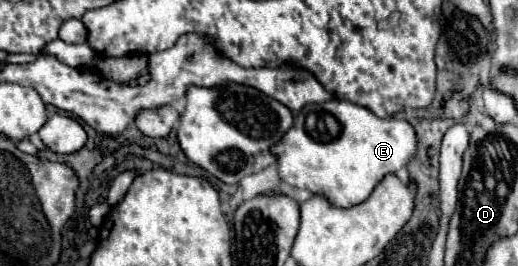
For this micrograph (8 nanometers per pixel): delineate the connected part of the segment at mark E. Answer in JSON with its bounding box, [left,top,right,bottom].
[271,99,415,207]

